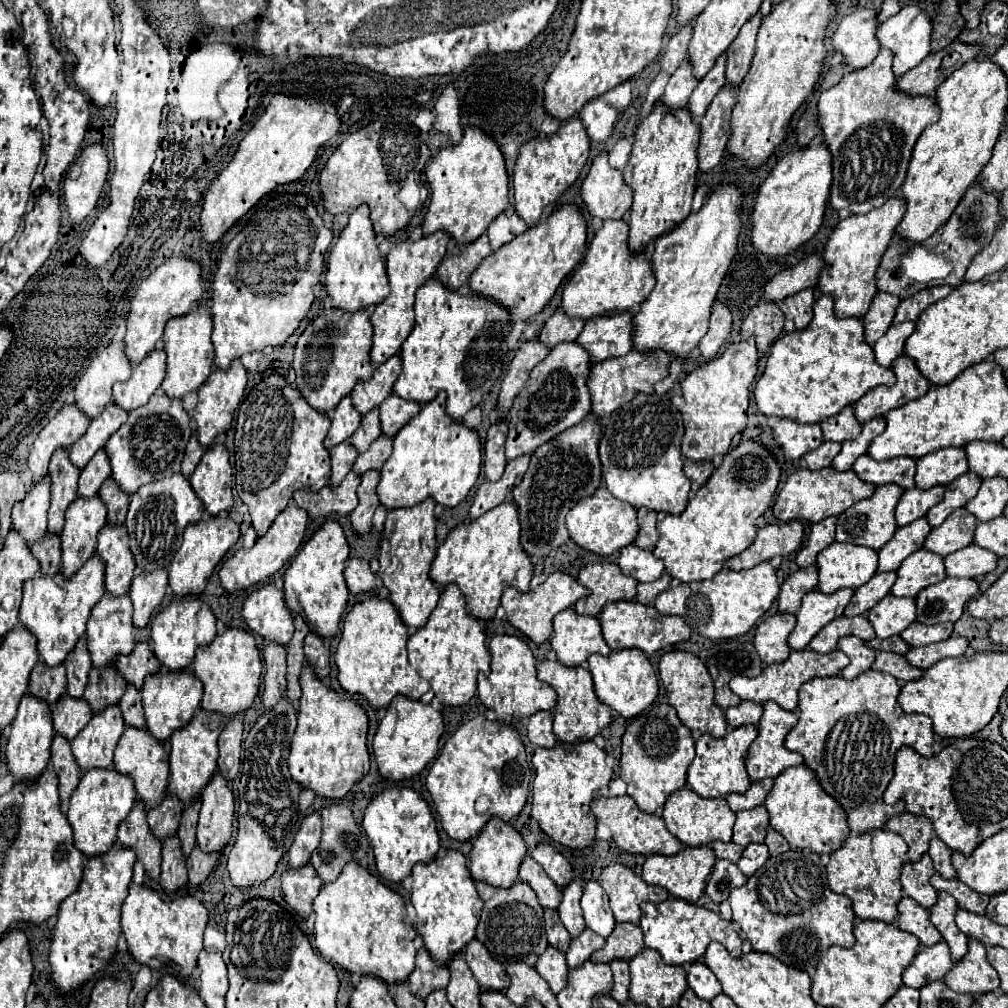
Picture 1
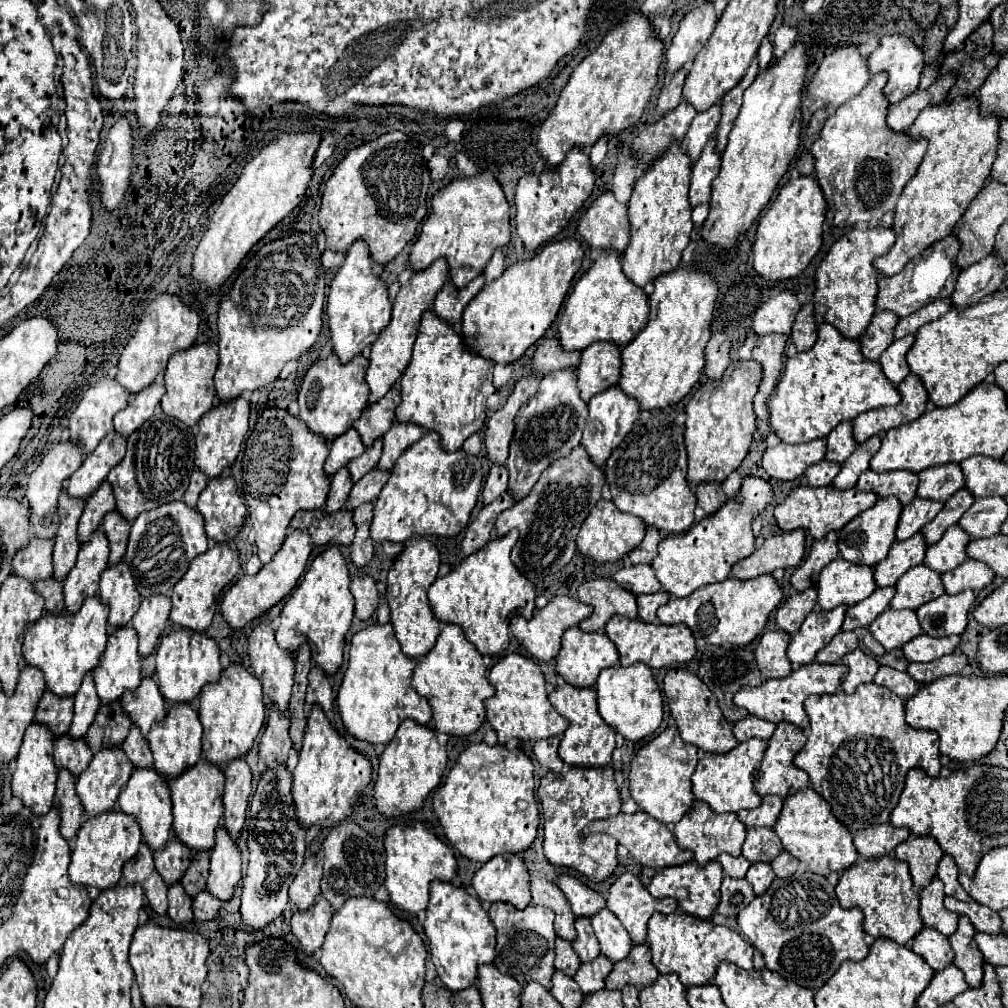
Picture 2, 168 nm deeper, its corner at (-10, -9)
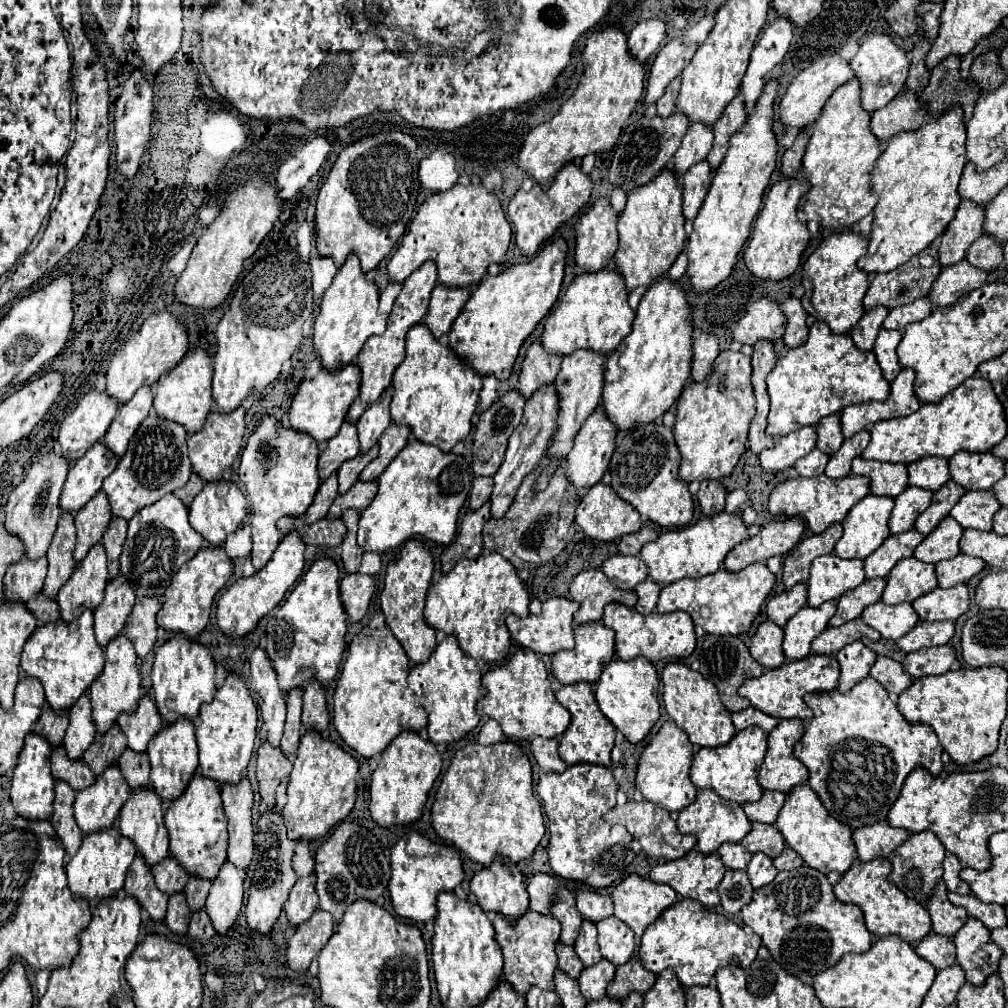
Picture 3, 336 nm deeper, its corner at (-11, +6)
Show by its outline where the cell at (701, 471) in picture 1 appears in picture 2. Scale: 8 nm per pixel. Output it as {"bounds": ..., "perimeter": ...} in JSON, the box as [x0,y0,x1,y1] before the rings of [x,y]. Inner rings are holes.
{"bounds":[695,484,727,516],"perimeter":[[[699,484],[695,496],[697,496],[697,504],[705,510],[705,516],[713,516],[727,502],[721,484]]]}

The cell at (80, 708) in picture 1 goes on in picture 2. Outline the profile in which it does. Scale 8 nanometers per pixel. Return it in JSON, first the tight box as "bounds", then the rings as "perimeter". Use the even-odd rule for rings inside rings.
{"bounds":[53,736,91,778],"perimeter":[[[63,736],[55,740],[53,746],[53,760],[57,768],[67,768],[75,778],[81,776],[81,772],[91,762],[91,750],[87,748],[85,740],[73,740],[69,736]]]}

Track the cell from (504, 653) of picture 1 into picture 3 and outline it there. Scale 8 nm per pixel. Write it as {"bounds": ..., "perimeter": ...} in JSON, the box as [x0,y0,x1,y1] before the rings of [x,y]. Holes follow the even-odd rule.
{"bounds":[478,649,570,737],"perimeter":[[[518,649],[506,663],[484,673],[482,685],[488,689],[488,693],[478,705],[490,719],[500,723],[506,737],[556,737],[562,735],[570,723],[568,709],[564,709],[564,705],[556,701],[554,691],[550,689],[544,663],[530,649]]]}

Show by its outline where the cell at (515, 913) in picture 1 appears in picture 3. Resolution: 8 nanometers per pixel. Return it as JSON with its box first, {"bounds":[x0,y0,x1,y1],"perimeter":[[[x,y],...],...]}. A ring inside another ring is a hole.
{"bounds":[490,909,560,993],"perimeter":[[[528,909],[516,921],[508,921],[500,913],[490,913],[490,921],[496,929],[496,941],[504,953],[504,979],[510,983],[518,993],[526,993],[530,985],[538,985],[540,989],[552,991],[554,981],[552,975],[558,967],[554,943],[560,937],[560,923],[554,917],[544,917],[544,913],[536,913]]]}

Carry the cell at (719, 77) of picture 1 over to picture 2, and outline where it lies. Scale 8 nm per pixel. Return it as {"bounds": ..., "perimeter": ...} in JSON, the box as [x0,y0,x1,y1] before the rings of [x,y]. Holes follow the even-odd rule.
{"bounds":[685,104,721,164],"perimeter":[[[717,104],[715,108],[709,108],[707,112],[701,112],[695,116],[695,120],[691,122],[689,130],[687,130],[687,142],[685,142],[685,152],[691,158],[691,164],[695,164],[699,160],[699,154],[705,146],[705,142],[711,138],[711,134],[715,132],[717,124],[719,124],[719,110],[721,104]]]}

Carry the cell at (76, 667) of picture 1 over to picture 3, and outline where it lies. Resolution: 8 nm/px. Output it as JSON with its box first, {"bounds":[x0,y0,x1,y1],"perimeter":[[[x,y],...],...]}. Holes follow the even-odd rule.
{"bounds":[64,693,96,759],"perimeter":[[[84,693],[72,707],[70,707],[70,725],[66,729],[64,747],[68,757],[78,759],[92,739],[96,737],[96,723],[92,721],[92,707],[90,707],[90,693]]]}

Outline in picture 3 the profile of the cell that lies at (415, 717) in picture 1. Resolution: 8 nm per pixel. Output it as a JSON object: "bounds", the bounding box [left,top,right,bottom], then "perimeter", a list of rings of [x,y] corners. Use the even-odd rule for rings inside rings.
{"bounds":[370,729,442,827],"perimeter":[[[404,729],[378,757],[378,767],[370,783],[370,813],[382,827],[412,823],[420,819],[420,811],[428,799],[436,777],[442,769],[442,757],[436,745],[424,739],[418,731]]]}

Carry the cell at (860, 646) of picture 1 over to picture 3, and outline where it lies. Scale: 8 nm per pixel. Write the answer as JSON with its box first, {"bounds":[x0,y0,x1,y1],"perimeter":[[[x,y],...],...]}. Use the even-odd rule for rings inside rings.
{"bounds":[836,641,876,693],"perimeter":[[[854,641],[852,645],[846,645],[844,649],[840,649],[836,659],[840,663],[838,691],[846,693],[870,673],[876,661],[876,653],[870,647],[866,647],[862,641]]]}

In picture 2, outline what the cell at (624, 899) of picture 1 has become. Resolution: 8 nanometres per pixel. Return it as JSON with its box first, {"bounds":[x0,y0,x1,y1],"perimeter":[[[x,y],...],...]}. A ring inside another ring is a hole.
{"bounds":[607,872,677,944],"perimeter":[[[627,872],[611,886],[607,908],[619,918],[623,928],[629,932],[633,944],[645,944],[647,922],[651,914],[673,914],[677,910],[677,900],[653,898],[647,888],[633,874]]]}

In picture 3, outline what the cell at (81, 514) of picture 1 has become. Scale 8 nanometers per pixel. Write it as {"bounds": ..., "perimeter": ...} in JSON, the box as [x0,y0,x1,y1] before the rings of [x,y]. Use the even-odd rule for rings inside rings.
{"bounds":[58,543,108,621],"perimeter":[[[96,543],[88,555],[76,565],[70,579],[58,591],[60,615],[64,621],[74,621],[84,609],[96,609],[104,599],[108,581],[104,545]]]}

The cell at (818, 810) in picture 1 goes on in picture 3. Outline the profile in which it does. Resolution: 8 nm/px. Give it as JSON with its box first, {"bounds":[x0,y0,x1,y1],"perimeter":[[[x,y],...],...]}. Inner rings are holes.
{"bounds":[776,783,856,873],"perimeter":[[[808,783],[796,785],[796,789],[786,795],[786,803],[778,813],[776,827],[784,835],[788,847],[792,847],[814,869],[820,869],[824,873],[844,873],[856,861],[852,829],[830,817],[830,813],[824,809],[824,805],[820,805],[820,799],[816,797],[816,793],[812,793],[812,787]]]}

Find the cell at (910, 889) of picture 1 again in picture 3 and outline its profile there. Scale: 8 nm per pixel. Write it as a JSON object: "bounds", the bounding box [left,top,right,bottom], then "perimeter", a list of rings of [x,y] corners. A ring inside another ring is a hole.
{"bounds":[928,881,966,935],"perimeter":[[[944,881],[936,883],[930,895],[928,913],[932,917],[932,929],[940,935],[956,935],[956,931],[966,923],[966,911],[952,905],[946,897]]]}

